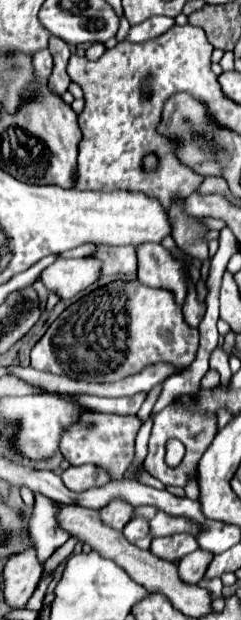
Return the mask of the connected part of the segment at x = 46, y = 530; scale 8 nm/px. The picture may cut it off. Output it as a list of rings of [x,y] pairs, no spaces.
[[[35,493],[35,507],[29,519],[29,531],[35,541],[37,557],[43,563],[71,537],[63,527],[59,527],[57,511],[59,511],[57,501],[41,493]]]

